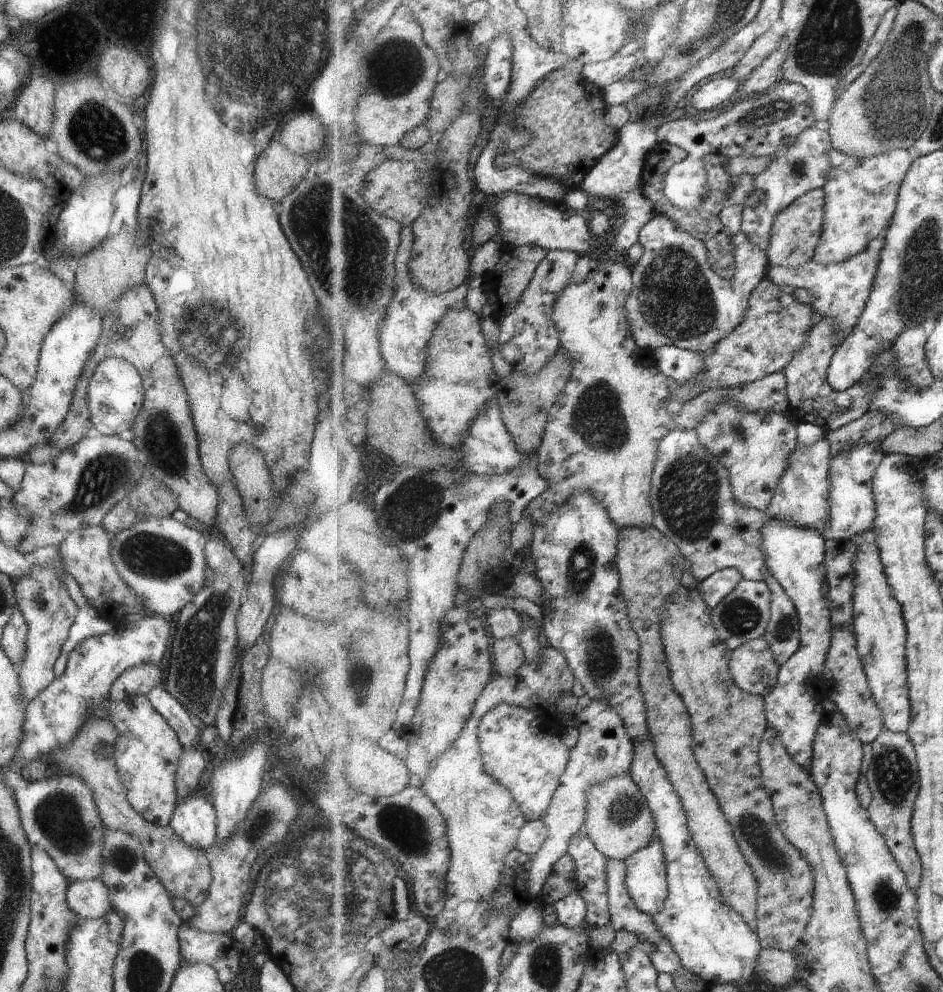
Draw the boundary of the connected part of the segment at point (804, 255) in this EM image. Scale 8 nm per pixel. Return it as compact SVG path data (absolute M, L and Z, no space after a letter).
M817 189L804 194L798 201L777 214L770 236L770 245L765 251L771 267L797 268L813 260L819 241L822 240L825 205L825 191Z

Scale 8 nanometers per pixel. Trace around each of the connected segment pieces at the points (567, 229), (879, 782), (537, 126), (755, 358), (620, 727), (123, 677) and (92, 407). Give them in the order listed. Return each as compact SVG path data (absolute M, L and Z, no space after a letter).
M508 192L496 198L491 208L498 216L501 226L498 238L513 246L532 244L547 251L573 251L581 257L587 255L591 248L594 234L588 216L583 211L569 207L565 200L553 203L541 199L538 194Z
M886 729L878 736L878 740L871 744L872 759L865 774L873 795L871 806L868 808L869 814L875 826L882 831L891 854L894 854L902 866L903 872L917 894L922 883L924 868L912 830L914 808L921 788L915 745L911 742L908 733L896 733Z
M571 61L563 68L548 74L539 86L533 90L527 100L519 106L515 114L515 124L519 128L527 129L532 135L533 144L525 146L523 150L500 153L495 164L500 169L521 167L523 170L534 172L536 175L558 179L569 190L579 189L583 178L591 172L591 168L619 142L617 129L605 124L607 104L601 97L601 89L583 77L584 64L580 61Z
M768 276L765 277L751 295L746 319L731 334L719 341L711 352L701 353L707 370L698 377L698 382L689 387L680 386L678 392L672 394L668 404L670 413L677 414L684 402L709 388L736 387L785 371L796 352L806 344L816 320L817 316L811 304L803 304L785 294L780 286Z
M591 700L590 704L578 712L580 739L577 746L570 749L570 761L563 773L561 784L554 794L554 800L542 821L549 829L549 836L542 849L532 856L532 866L528 872L526 888L531 898L539 898L543 887L553 872L554 866L568 853L571 837L584 827L588 794L595 785L621 775L629 775L634 764L634 742L627 730L626 722L608 701Z
M141 663L126 668L111 683L108 698L119 702L130 699L135 695L146 695L149 690L159 684L159 668L157 664Z
M119 357L104 358L92 370L86 389L92 433L115 435L129 431L144 397L141 377L133 365Z

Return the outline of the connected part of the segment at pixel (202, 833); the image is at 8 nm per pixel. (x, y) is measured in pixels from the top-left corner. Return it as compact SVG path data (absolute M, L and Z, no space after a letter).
M193 793L175 804L168 825L181 841L205 852L214 844L215 823L213 805Z

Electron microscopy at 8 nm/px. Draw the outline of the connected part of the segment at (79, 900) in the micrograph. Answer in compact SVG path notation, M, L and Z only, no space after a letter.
M98 878L86 881L72 880L65 891L67 906L78 917L96 919L110 911L107 887Z

